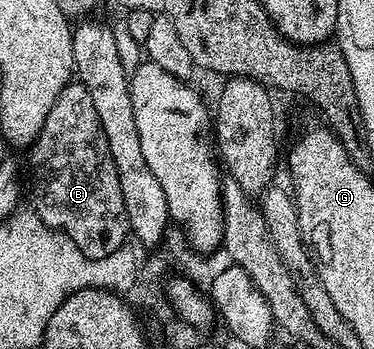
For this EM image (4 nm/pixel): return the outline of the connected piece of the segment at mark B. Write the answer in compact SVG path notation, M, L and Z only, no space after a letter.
M71 80L62 89L56 104L52 104L52 112L48 112L48 120L44 120L36 140L28 147L28 154L30 178L34 181L30 186L34 193L32 206L50 230L59 230L68 236L68 240L89 258L103 258L127 245L131 237L130 221L124 208L124 196L120 193L120 176L116 176L116 164L112 164L112 152L108 152L108 139L104 137L104 128L100 128L100 116L96 116L92 96L88 96L84 84Z

